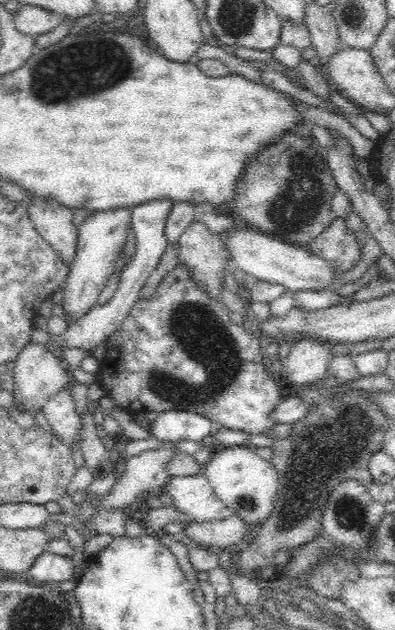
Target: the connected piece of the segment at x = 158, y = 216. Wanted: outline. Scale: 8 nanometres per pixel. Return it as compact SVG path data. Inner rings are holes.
M162 197L154 199L132 210L132 229L135 235L136 257L132 263L122 270L122 277L114 297L104 303L104 305L93 306L82 318L78 318L74 323L69 324L67 331L59 337L52 336L52 340L57 346L62 348L76 349L79 352L94 350L98 345L109 339L124 323L134 305L139 301L139 293L142 286L147 283L149 274L159 265L167 245L169 244L166 237L166 220L174 207L176 201Z

